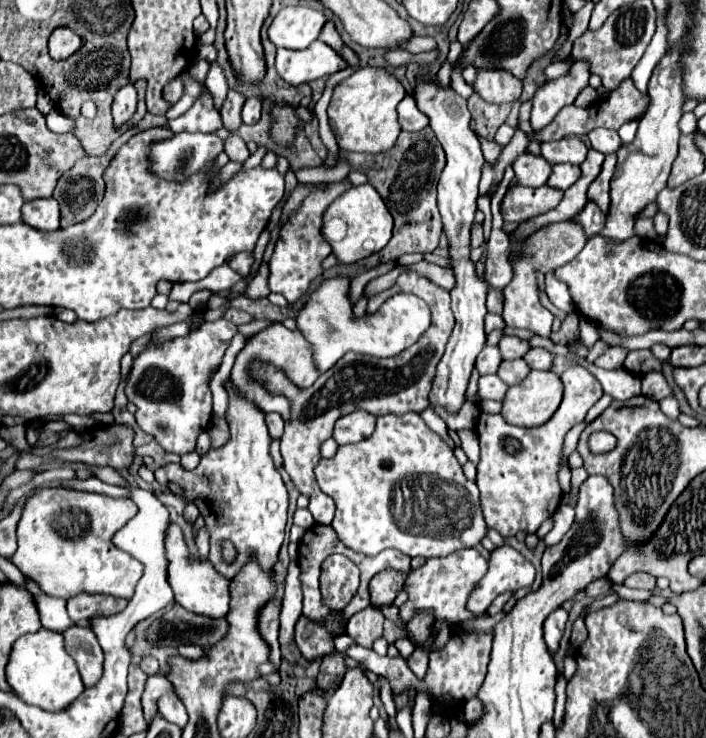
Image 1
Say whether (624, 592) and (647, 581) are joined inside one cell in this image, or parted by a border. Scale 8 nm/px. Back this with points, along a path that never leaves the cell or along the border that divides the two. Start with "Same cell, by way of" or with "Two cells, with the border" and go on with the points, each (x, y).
Two cells, with the border (623, 584), (629, 588), (652, 590)

